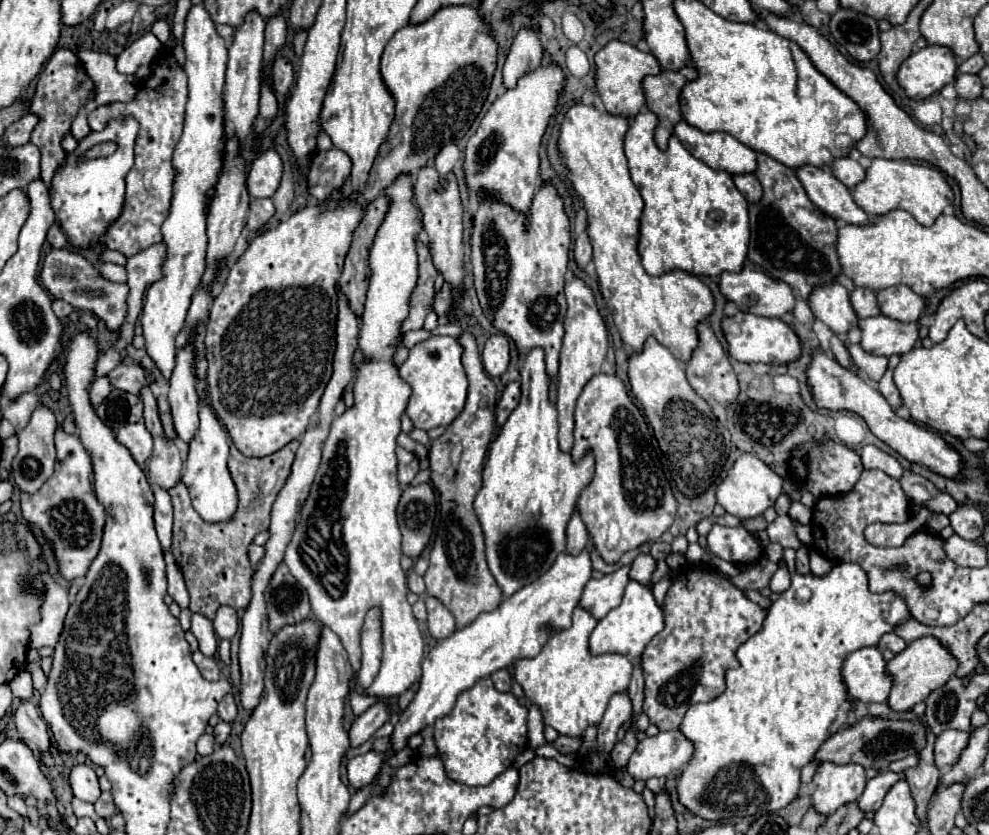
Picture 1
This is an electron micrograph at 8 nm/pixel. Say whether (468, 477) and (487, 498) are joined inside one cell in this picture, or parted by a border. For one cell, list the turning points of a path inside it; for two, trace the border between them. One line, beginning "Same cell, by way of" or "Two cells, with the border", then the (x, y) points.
Two cells, with the border (491, 445), (489, 446), (482, 471), (483, 485), (480, 491), (478, 491), (473, 504), (484, 538)

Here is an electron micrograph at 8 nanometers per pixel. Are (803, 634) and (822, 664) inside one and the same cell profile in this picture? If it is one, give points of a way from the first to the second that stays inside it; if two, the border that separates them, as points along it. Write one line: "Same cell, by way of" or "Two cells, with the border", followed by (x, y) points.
Same cell, by way of (813, 653)

